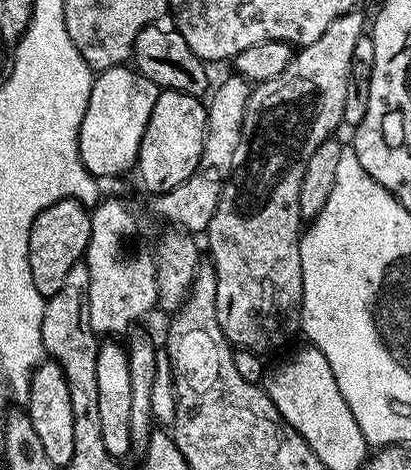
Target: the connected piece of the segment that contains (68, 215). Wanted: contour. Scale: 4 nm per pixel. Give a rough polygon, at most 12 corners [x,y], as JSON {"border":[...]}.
{"border":[[66,198],[29,232],[29,272],[43,299],[87,253],[88,207]]}

